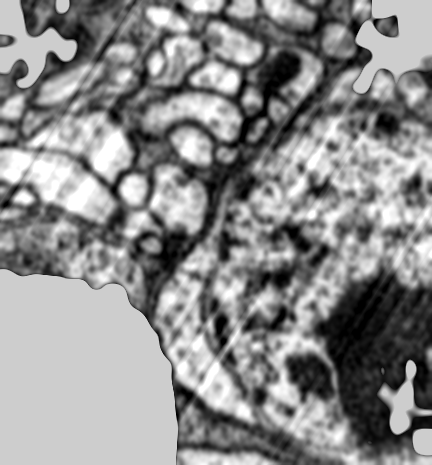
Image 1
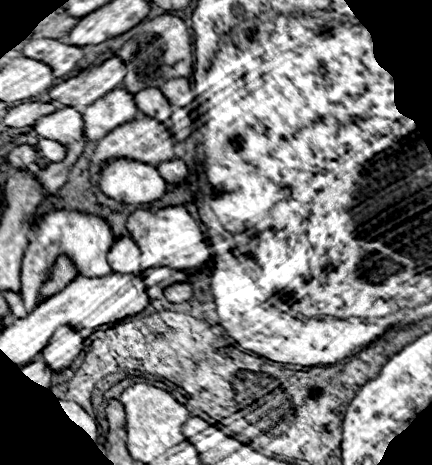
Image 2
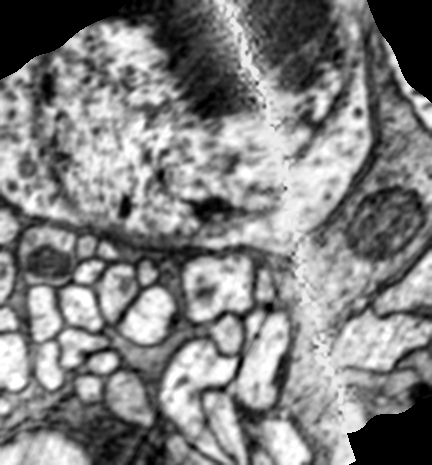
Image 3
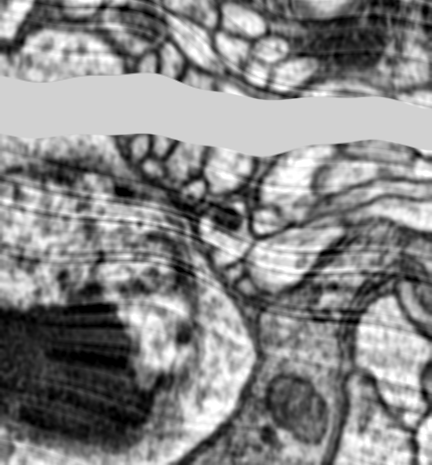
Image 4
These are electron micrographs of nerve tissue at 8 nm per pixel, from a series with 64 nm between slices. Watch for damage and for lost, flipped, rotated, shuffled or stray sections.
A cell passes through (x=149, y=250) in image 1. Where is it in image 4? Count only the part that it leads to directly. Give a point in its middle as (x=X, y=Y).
(x=246, y=289)

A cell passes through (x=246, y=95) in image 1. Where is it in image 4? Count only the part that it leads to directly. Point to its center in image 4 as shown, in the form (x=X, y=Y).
(x=170, y=58)

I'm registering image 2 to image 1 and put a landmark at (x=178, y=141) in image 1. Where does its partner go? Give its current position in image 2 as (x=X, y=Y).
(x=122, y=194)

